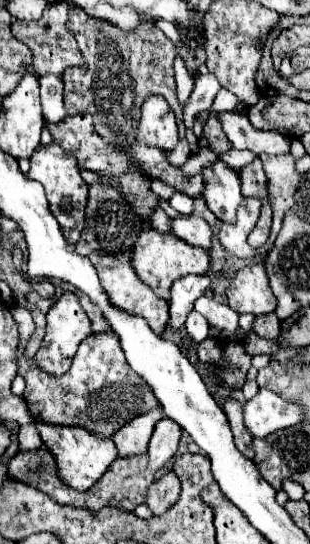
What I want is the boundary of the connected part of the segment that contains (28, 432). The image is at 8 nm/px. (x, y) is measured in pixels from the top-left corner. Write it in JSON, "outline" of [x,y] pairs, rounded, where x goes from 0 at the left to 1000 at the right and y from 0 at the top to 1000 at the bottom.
{"outline":[[[113,776],[68,783],[61,790],[61,827],[113,827],[132,820],[132,801],[119,794]]]}

